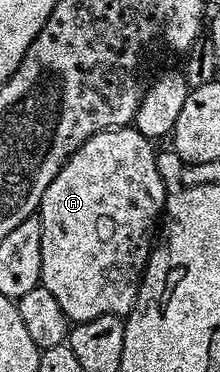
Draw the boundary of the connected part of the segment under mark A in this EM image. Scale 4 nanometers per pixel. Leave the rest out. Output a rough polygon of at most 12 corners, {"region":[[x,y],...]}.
{"region":[[94,134],[46,186],[40,282],[132,311],[166,199],[153,141]]}

